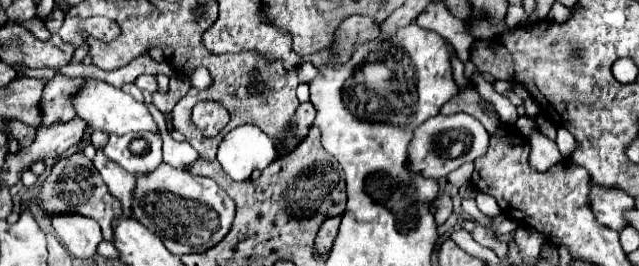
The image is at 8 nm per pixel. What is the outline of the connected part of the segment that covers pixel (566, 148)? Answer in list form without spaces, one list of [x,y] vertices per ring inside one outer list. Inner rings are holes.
[[[561,127],[561,129],[557,129],[557,147],[559,147],[561,155],[565,159],[569,159],[573,155],[573,149],[577,149],[577,141],[575,141],[575,137],[567,129]]]

